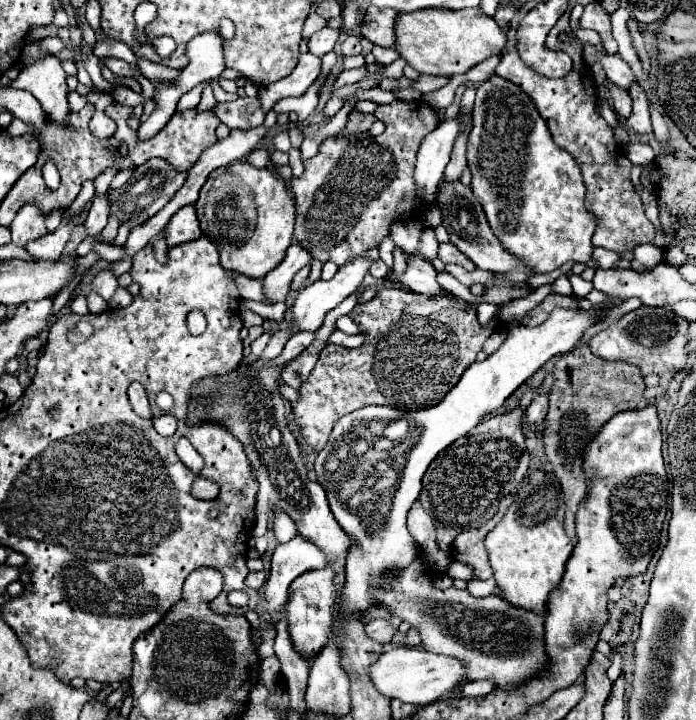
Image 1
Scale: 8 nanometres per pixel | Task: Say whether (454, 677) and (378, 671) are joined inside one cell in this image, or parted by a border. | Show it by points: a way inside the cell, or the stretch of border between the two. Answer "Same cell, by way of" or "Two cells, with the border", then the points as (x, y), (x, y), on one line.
Same cell, by way of (434, 674)

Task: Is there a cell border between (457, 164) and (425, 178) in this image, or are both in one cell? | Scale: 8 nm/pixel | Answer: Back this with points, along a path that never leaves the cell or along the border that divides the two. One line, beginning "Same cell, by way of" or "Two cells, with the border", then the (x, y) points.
Two cells, with the border (443, 180), (444, 171), (450, 162), (456, 137), (461, 129), (457, 117)

